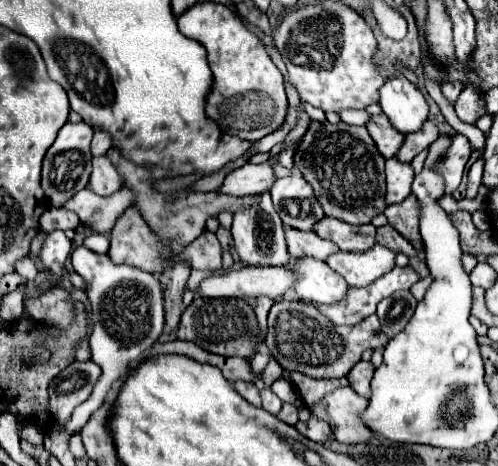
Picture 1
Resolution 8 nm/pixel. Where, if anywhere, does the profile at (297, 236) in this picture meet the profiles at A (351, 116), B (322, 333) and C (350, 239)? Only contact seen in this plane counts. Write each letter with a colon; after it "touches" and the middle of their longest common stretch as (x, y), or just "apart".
A: apart
B: apart
C: touches (326, 239)

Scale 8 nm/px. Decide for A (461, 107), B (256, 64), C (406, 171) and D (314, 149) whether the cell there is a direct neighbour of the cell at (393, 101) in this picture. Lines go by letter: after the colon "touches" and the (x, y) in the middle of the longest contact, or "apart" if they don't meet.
A: apart
B: apart
C: apart
D: apart

